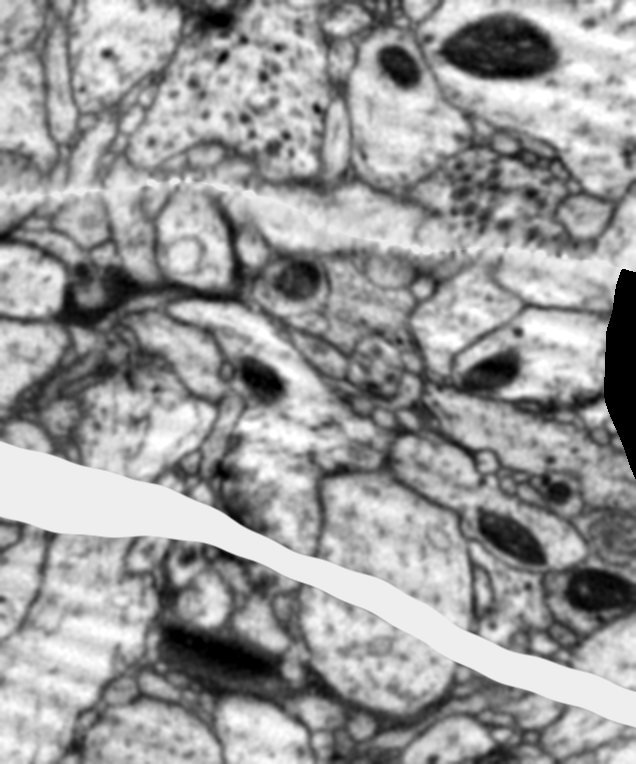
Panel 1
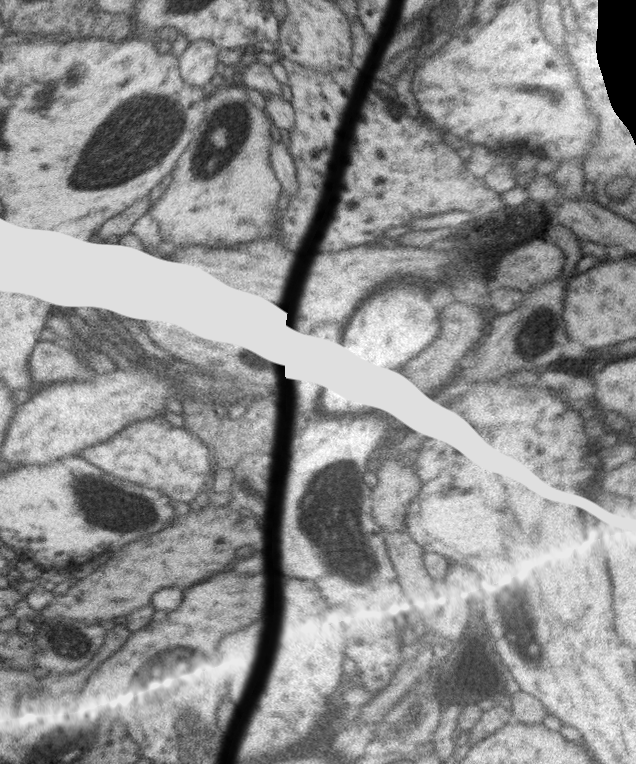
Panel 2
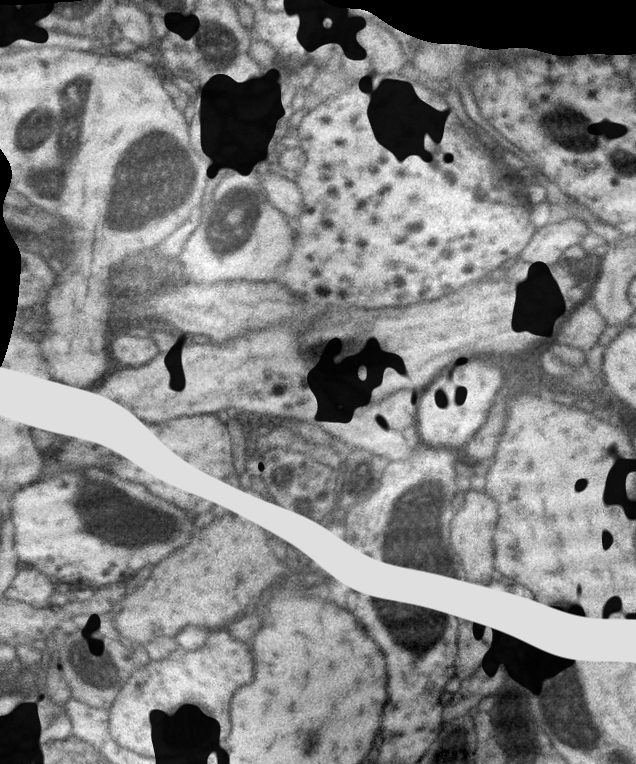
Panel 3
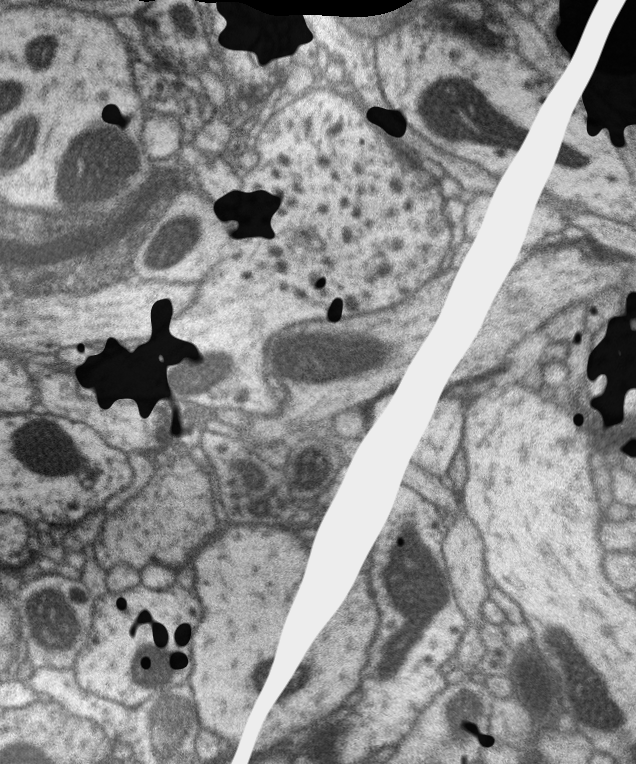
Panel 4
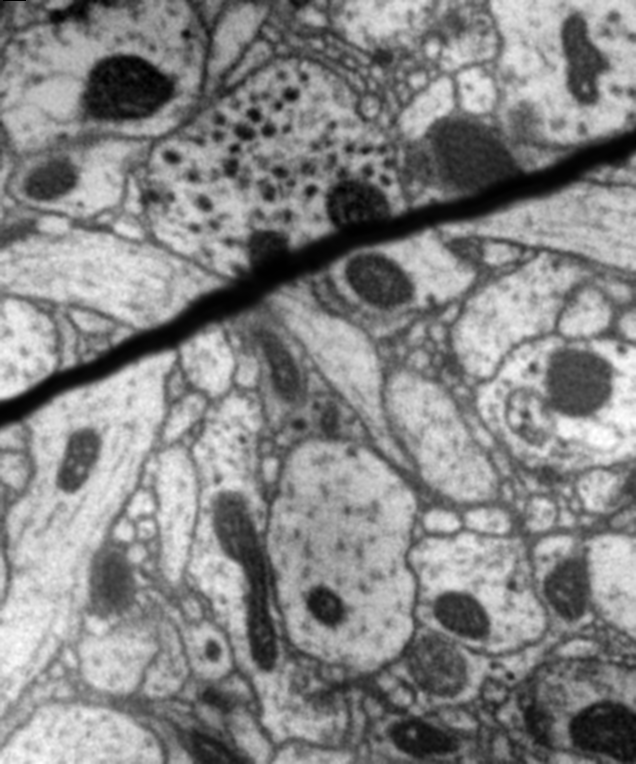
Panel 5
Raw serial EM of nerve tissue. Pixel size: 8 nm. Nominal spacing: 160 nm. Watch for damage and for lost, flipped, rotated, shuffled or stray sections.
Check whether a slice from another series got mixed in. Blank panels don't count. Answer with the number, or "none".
none

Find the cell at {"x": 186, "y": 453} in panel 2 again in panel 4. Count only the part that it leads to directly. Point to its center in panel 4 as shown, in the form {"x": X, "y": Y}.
{"x": 127, "y": 427}

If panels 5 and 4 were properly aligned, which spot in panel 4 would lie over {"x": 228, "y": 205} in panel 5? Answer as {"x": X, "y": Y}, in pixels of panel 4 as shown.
{"x": 379, "y": 234}

